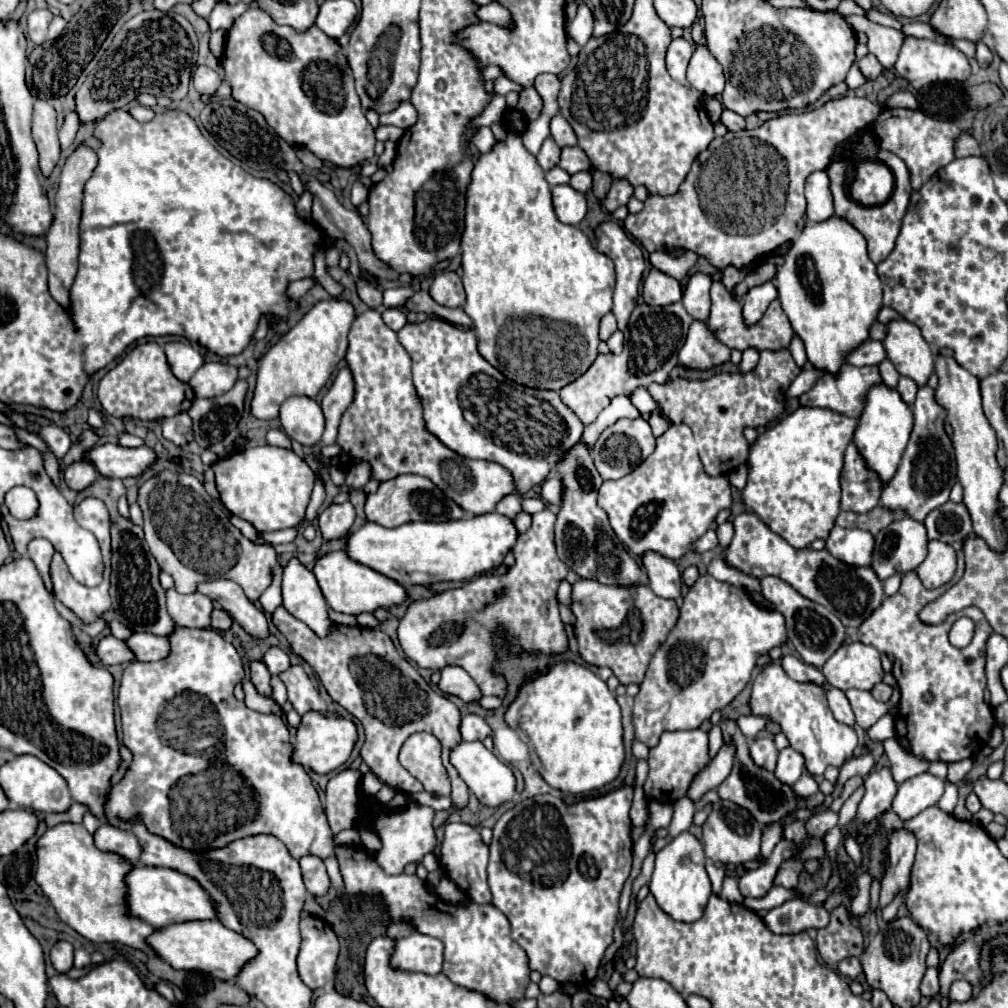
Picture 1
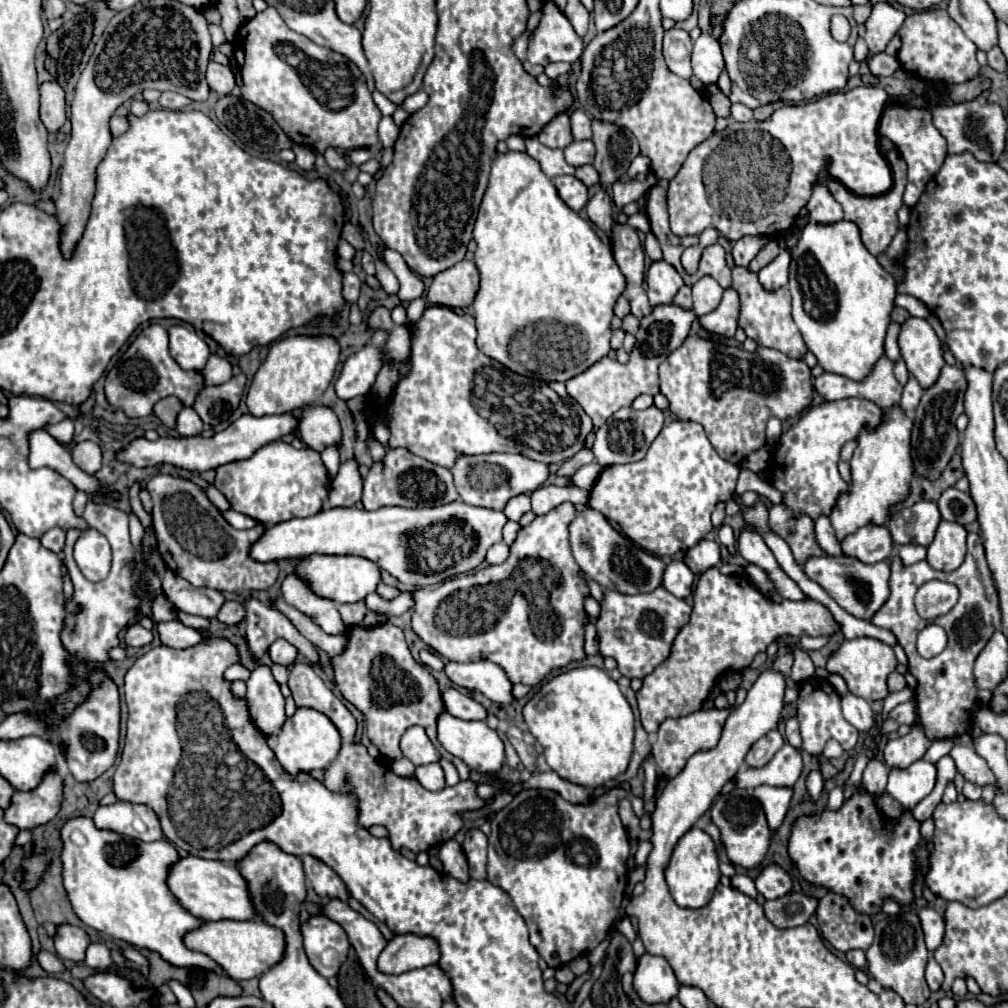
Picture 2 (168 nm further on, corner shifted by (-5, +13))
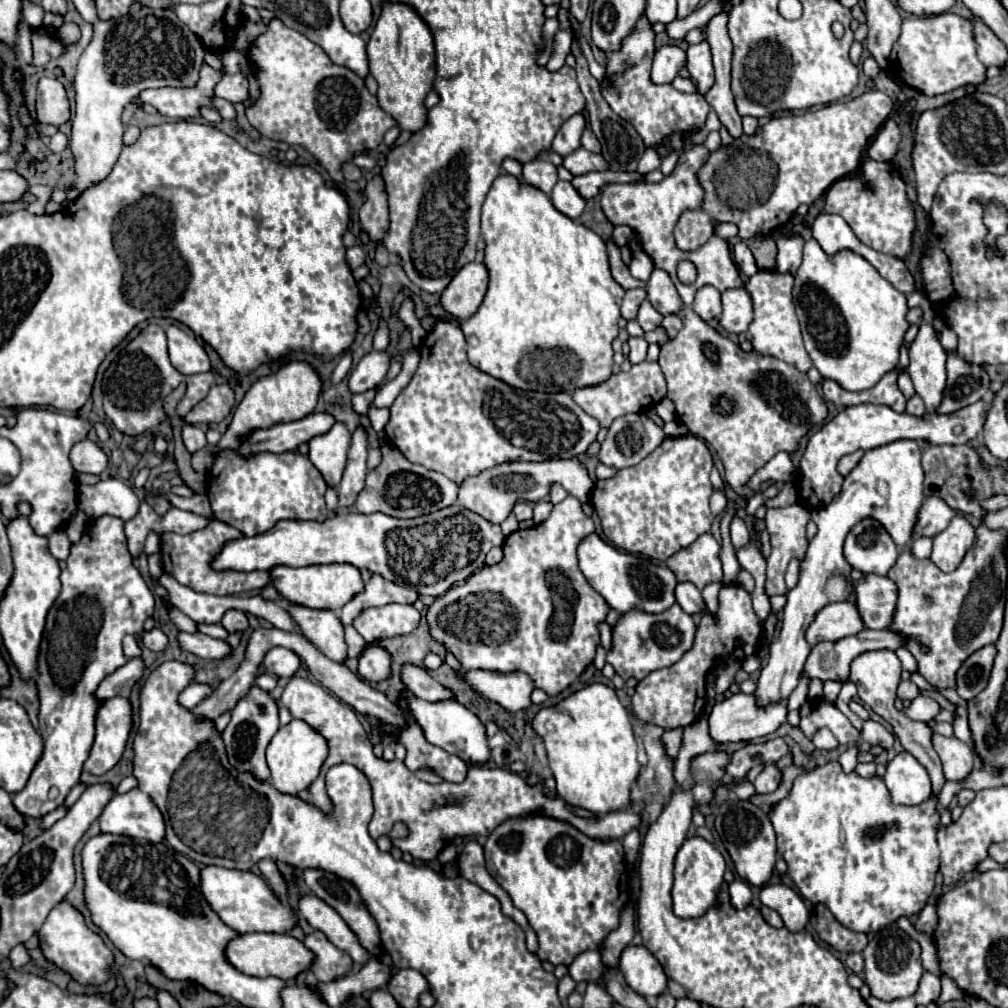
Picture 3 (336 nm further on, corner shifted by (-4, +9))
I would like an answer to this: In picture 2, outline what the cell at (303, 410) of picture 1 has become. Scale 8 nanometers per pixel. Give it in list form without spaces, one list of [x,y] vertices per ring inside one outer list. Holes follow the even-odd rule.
[[[305,405],[301,407],[297,435],[307,447],[323,451],[331,443],[339,443],[341,439],[339,419],[325,405]]]

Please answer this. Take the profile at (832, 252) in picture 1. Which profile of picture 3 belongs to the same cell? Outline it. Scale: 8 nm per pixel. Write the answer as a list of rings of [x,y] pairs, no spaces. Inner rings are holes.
[[[814,239],[806,241],[804,261],[794,277],[792,293],[804,345],[824,379],[836,381],[846,391],[866,391],[896,369],[904,333],[910,327],[902,291],[886,281],[864,257],[852,251],[828,255]]]

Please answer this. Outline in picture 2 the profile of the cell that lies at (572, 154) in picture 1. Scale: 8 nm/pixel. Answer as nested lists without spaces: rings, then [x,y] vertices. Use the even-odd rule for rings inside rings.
[[[573,141],[571,145],[565,147],[565,159],[573,167],[581,167],[587,163],[593,163],[595,157],[595,145],[593,141]]]

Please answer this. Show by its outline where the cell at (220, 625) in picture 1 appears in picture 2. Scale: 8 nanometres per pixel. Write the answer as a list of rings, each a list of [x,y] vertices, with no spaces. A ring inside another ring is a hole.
[[[225,601],[217,619],[225,625],[237,625],[245,617],[245,607],[237,601]]]

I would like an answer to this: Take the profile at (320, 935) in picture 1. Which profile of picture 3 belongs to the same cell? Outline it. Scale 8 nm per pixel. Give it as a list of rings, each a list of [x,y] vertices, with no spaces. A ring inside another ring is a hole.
[[[314,931],[312,935],[308,935],[304,939],[304,945],[310,951],[314,951],[314,955],[316,955],[316,961],[312,965],[312,973],[316,975],[318,981],[328,983],[328,981],[334,981],[334,979],[350,973],[352,959],[348,957],[348,953],[334,947],[324,933]]]

